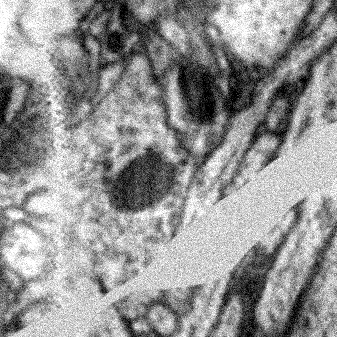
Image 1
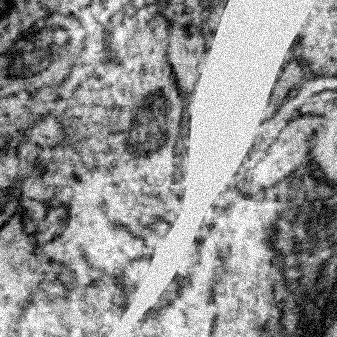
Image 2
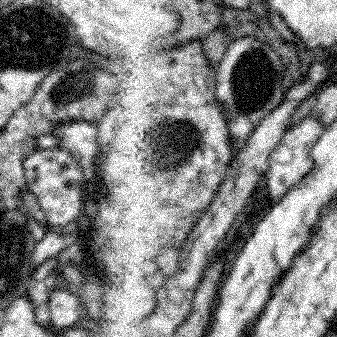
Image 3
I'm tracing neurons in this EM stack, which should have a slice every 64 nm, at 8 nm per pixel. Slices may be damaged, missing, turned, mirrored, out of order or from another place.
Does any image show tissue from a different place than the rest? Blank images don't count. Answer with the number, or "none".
none

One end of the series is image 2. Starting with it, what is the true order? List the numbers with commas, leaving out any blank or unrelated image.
2, 1, 3

